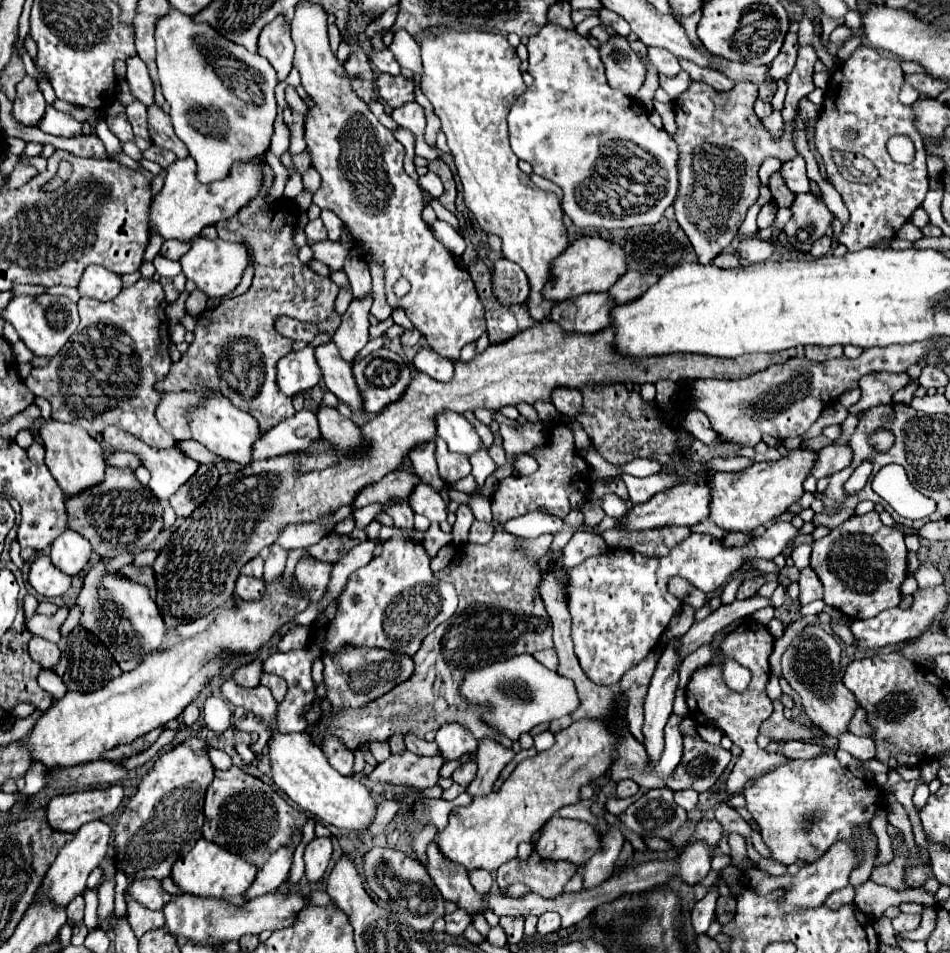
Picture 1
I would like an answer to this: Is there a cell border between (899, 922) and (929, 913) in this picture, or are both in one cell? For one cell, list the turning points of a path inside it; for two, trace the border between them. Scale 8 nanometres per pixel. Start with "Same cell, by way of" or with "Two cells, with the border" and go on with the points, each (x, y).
Two cells, with the border (901, 935), (902, 933), (910, 933), (910, 931), (916, 930), (919, 927), (919, 924), (921, 923), (920, 914)

